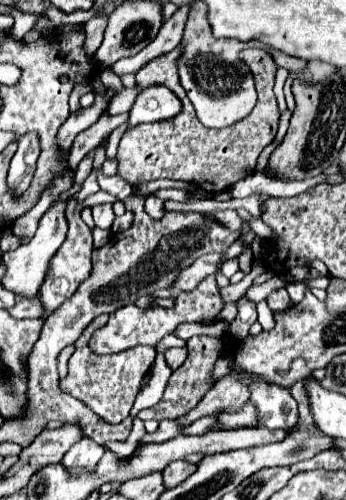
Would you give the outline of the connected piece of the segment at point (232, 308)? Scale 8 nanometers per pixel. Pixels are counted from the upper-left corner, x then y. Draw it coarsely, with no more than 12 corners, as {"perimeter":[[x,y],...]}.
{"perimeter":[[236,303],[226,304],[215,319],[201,324],[213,324],[219,320],[227,320],[230,324],[237,315]]}

